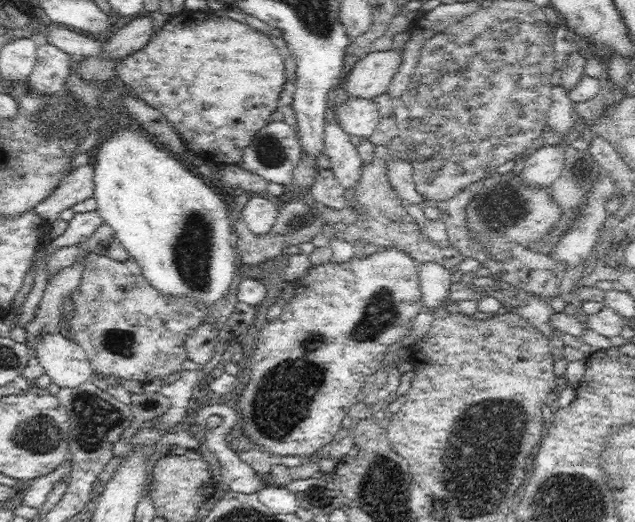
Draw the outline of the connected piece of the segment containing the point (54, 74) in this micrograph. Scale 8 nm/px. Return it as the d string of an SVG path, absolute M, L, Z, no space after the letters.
M41 41L36 52L37 62L28 78L33 94L49 95L64 89L70 77L73 57L56 46Z

